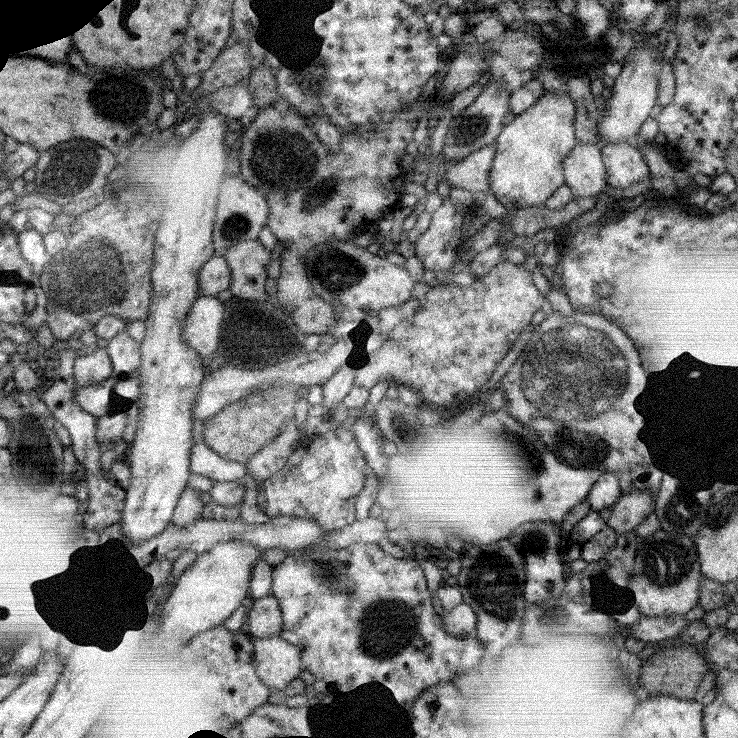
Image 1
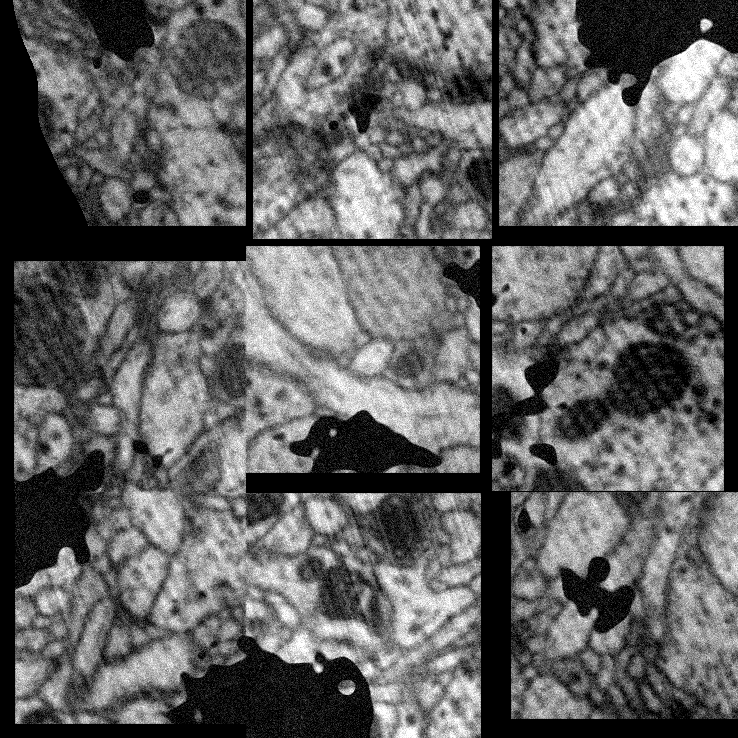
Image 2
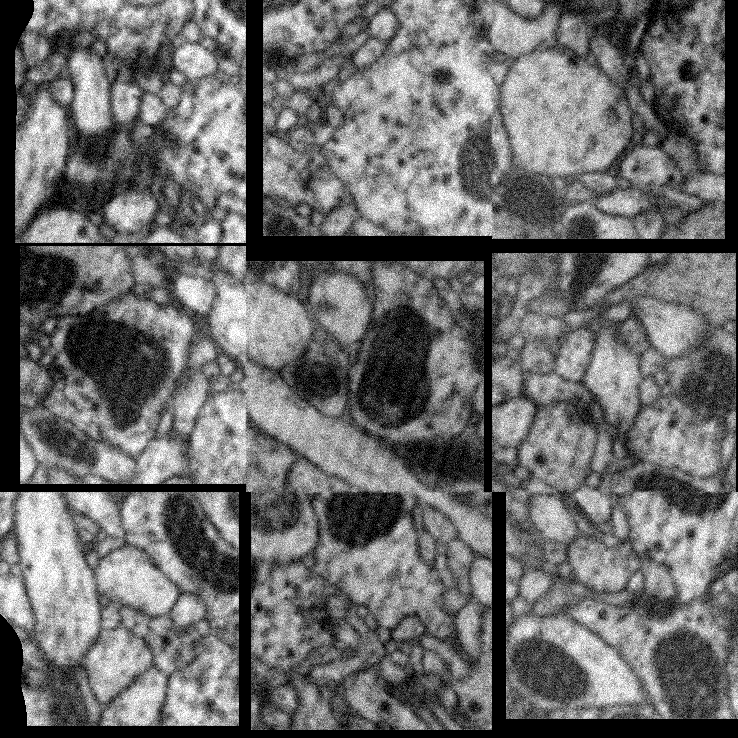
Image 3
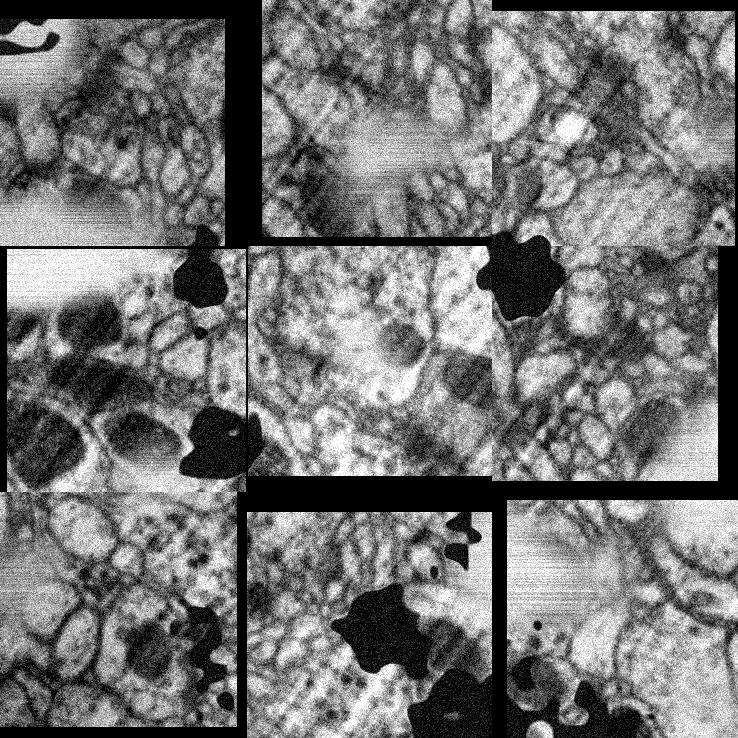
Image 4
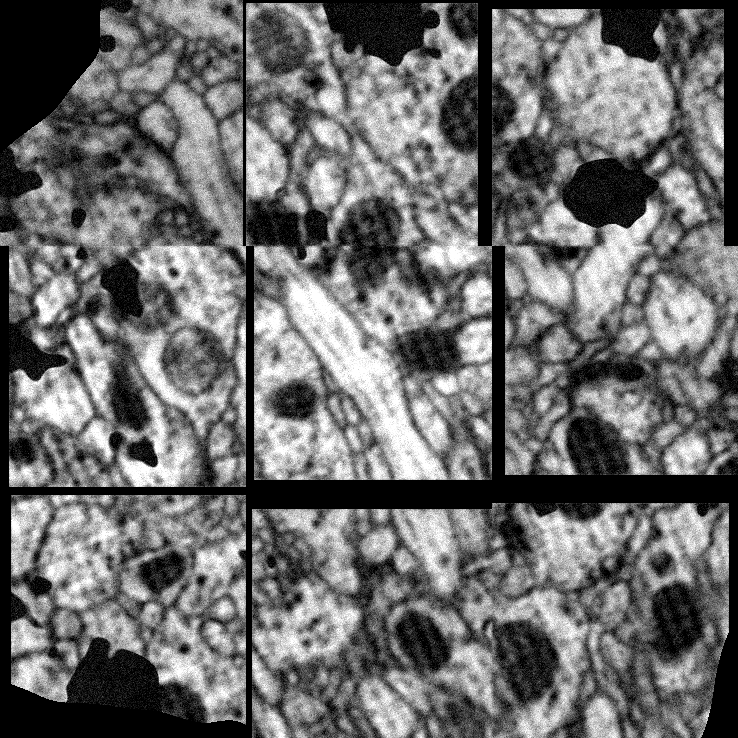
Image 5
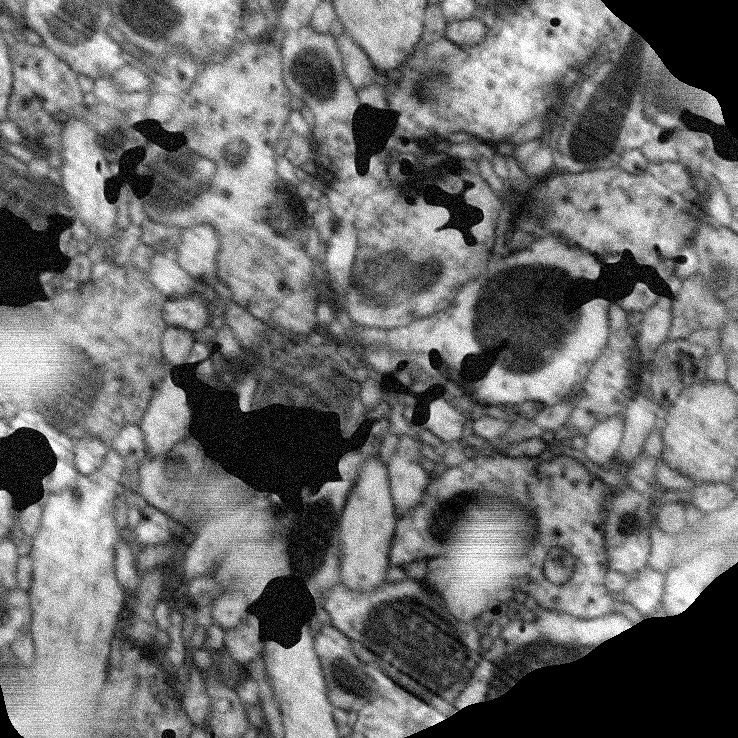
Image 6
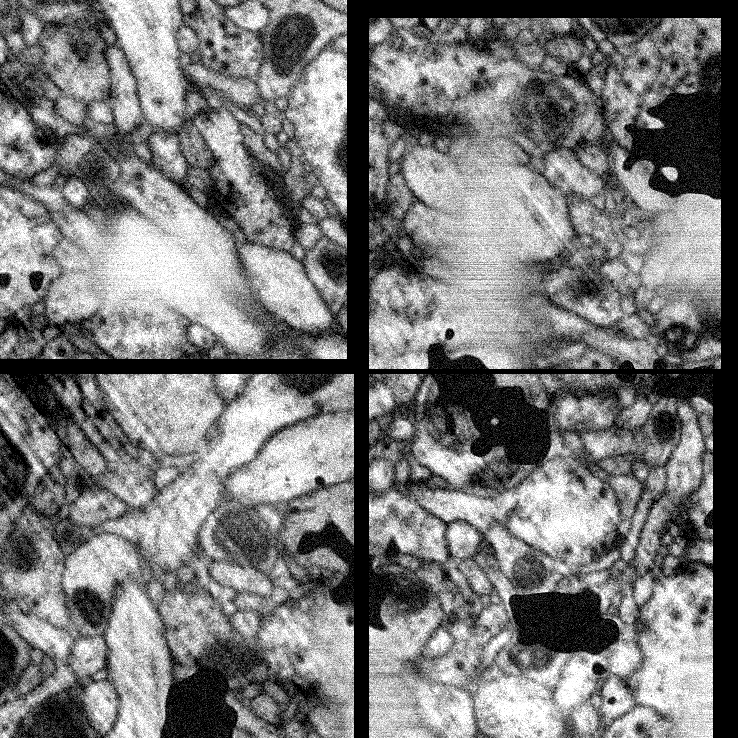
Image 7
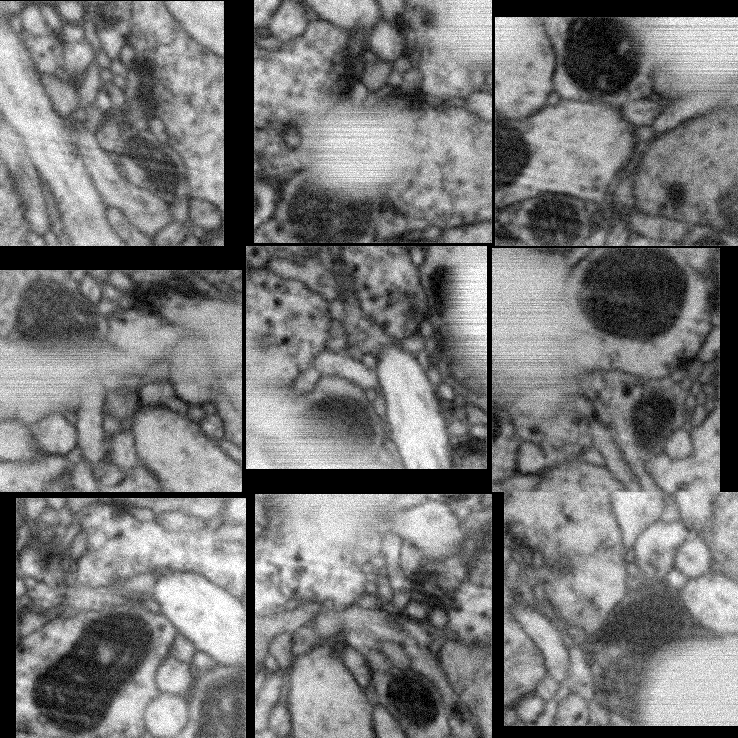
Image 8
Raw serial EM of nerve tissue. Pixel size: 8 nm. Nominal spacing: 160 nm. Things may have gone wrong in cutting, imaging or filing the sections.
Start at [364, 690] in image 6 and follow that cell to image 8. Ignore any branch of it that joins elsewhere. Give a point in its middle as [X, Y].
[14, 151]

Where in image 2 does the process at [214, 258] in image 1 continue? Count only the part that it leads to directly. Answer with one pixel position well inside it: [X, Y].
[326, 516]

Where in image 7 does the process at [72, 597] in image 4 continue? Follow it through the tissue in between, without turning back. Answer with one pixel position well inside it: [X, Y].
[399, 614]

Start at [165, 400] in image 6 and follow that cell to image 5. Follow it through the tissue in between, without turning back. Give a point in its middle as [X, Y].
[477, 341]

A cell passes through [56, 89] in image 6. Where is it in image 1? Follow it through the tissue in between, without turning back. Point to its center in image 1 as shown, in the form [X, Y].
[209, 23]

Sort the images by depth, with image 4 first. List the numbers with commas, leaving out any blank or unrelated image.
4, 3, 5, 2, 7, 1, 8, 6

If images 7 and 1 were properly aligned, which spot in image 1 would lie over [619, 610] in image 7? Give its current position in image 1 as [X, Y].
[448, 584]

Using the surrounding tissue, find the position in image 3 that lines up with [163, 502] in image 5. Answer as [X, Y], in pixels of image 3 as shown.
[273, 647]

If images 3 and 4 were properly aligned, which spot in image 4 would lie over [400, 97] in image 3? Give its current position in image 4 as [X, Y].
[305, 280]

